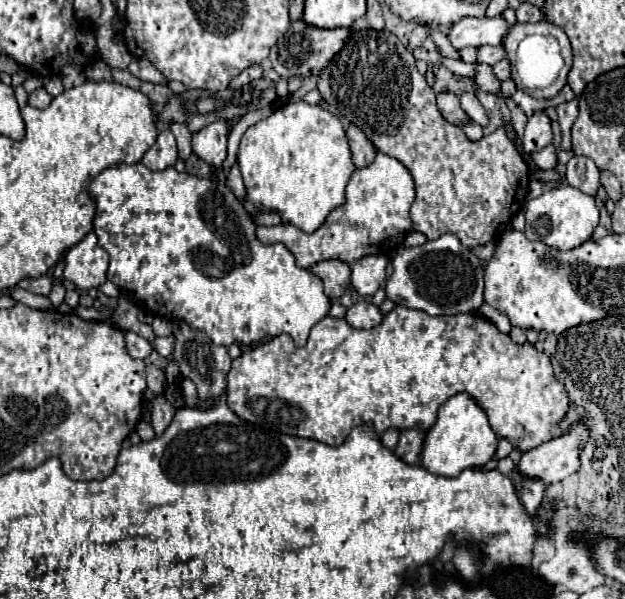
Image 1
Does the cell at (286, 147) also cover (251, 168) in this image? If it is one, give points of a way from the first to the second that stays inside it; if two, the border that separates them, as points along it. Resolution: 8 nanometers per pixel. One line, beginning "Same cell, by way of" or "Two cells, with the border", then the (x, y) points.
Same cell, by way of (264, 158)

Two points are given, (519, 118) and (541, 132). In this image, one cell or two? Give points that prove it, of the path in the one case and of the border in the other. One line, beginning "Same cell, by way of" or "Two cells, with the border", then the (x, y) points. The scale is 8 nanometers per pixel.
Two cells, with the border (519, 139), (523, 136), (523, 129), (525, 129), (525, 125), (527, 124), (528, 118)

